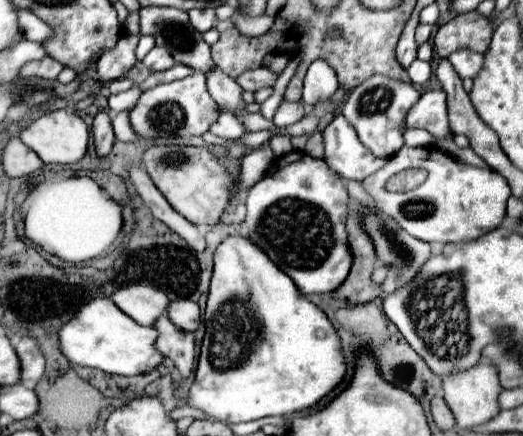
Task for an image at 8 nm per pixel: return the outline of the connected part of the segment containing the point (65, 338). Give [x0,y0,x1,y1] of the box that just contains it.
[58,299,164,375]

